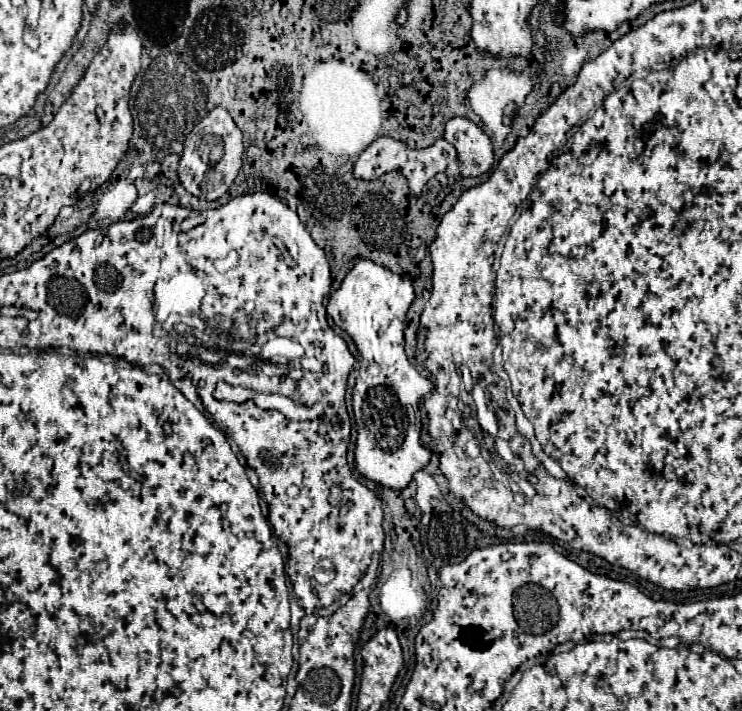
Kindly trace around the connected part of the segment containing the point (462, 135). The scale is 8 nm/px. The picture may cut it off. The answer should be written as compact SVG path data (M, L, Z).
M455 117L445 127L445 139L457 149L461 177L479 177L493 167L491 139L469 119Z

